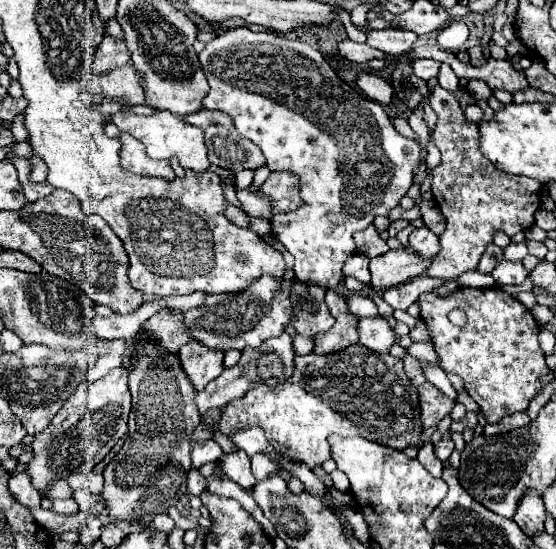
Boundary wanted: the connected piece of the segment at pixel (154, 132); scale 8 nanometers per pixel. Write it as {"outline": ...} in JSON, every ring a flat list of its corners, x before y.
{"outline":[[118,112,112,116,112,122,118,126,120,132,126,132,140,140,150,158,172,158,176,156,182,164,182,168,192,170,192,172,204,172,210,168,208,156,206,156,206,146,204,146,204,132,188,122,184,122,178,116,172,116,170,112,156,112,152,116,138,116,132,112]]}

